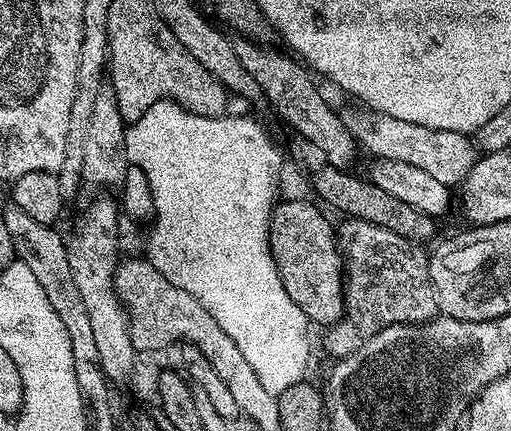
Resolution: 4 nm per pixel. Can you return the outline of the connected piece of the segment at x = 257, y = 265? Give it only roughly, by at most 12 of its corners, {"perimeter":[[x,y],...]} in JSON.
{"perimeter":[[175,101],[127,128],[145,260],[280,394],[312,325],[278,274],[262,181],[210,209],[222,129]]}

